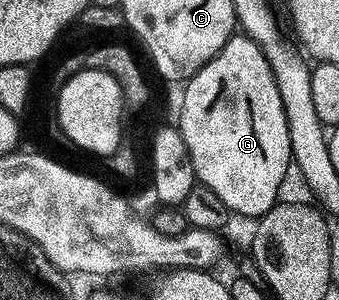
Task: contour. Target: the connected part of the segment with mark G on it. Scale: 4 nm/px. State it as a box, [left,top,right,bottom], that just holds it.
[179,33,293,217]

